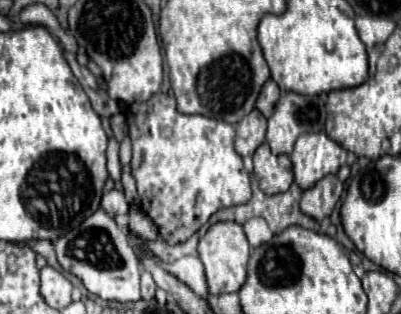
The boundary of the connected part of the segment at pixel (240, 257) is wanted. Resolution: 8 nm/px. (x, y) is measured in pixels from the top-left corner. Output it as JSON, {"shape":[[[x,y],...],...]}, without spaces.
{"shape":[[[216,222],[208,228],[208,232],[200,238],[198,244],[198,256],[206,268],[206,280],[208,280],[208,294],[228,294],[238,292],[240,286],[246,282],[246,266],[250,258],[250,246],[242,232],[242,226],[236,222]]]}

